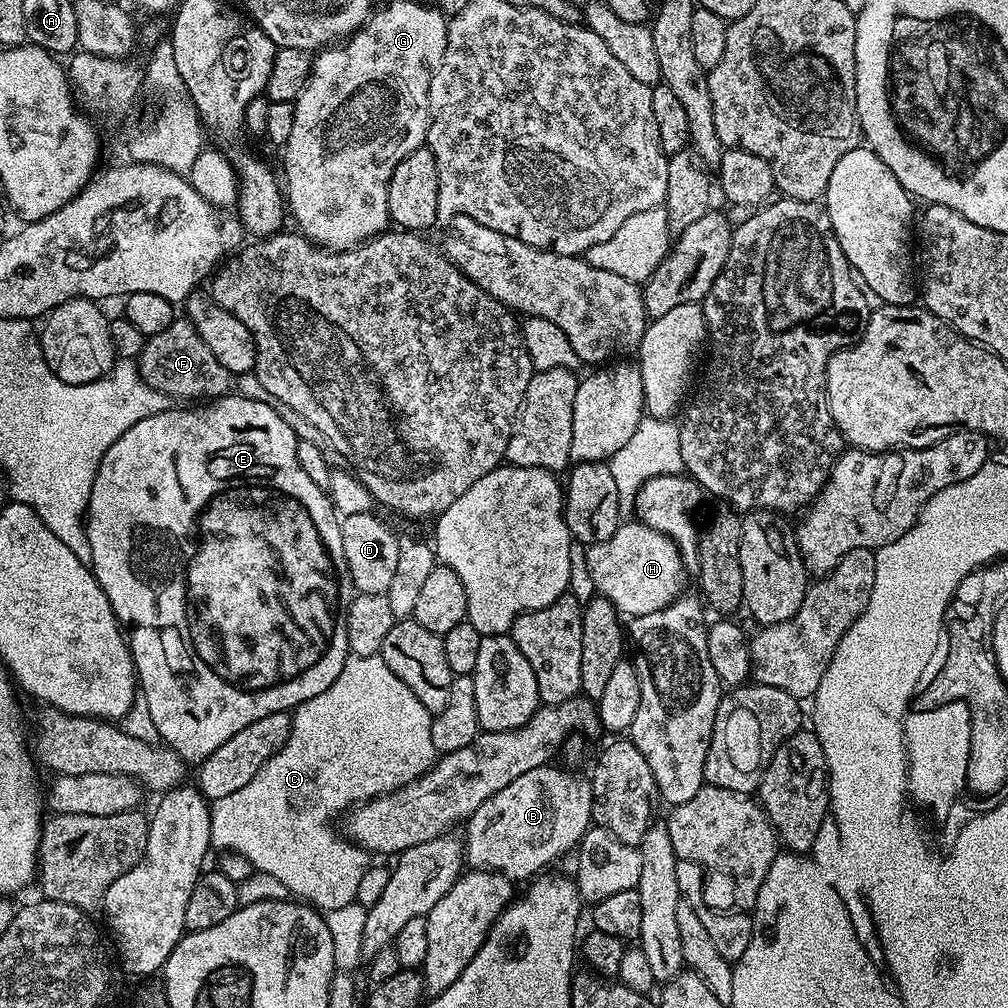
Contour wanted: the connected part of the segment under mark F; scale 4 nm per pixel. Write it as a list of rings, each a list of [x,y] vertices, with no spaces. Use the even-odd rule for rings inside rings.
[[[187,318],[172,320],[162,334],[147,337],[138,357],[138,367],[141,378],[169,398],[185,396],[188,402],[204,402],[209,398],[229,395],[234,388],[233,373],[228,372],[218,358],[214,358],[210,346],[202,342],[202,334],[198,334]]]

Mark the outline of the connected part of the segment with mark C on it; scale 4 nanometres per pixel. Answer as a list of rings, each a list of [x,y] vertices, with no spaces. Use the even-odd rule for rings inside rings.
[[[349,655],[347,662],[342,666],[342,674],[338,674],[338,678],[334,678],[334,686],[330,686],[330,690],[322,690],[322,694],[318,694],[318,698],[310,698],[294,709],[290,738],[286,738],[282,750],[278,750],[278,754],[270,757],[266,766],[262,766],[262,770],[258,770],[258,774],[254,774],[254,778],[250,778],[250,782],[246,782],[246,786],[242,786],[242,790],[234,790],[234,794],[229,794],[226,798],[215,801],[211,805],[211,847],[216,850],[221,848],[219,851],[224,854],[230,852],[242,854],[242,858],[252,863],[255,871],[274,874],[274,878],[280,879],[286,885],[288,893],[293,897],[303,898],[321,913],[327,914],[330,911],[341,909],[342,906],[355,904],[358,882],[362,882],[362,874],[366,874],[366,870],[370,866],[370,856],[363,848],[356,847],[351,840],[341,835],[337,829],[336,833],[328,823],[336,815],[339,817],[341,814],[347,813],[353,806],[363,804],[366,800],[372,800],[375,796],[382,796],[385,792],[392,792],[395,788],[410,783],[411,780],[417,780],[422,774],[426,774],[432,769],[438,759],[438,753],[431,737],[433,717],[433,713],[428,712],[426,706],[422,706],[422,702],[418,702],[418,698],[414,698],[414,690],[410,690],[410,686],[406,686],[406,682],[402,682],[402,678],[398,678],[398,674],[394,674],[394,670],[390,670],[390,666],[386,666],[386,662],[380,655]]]

